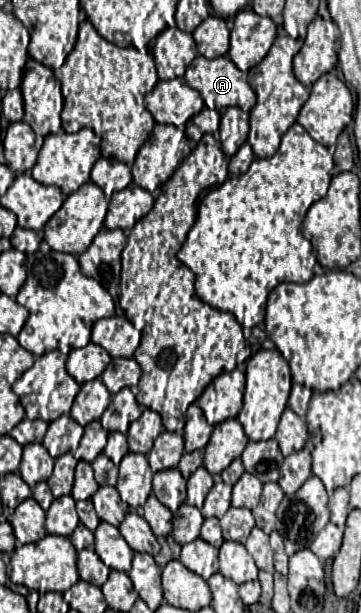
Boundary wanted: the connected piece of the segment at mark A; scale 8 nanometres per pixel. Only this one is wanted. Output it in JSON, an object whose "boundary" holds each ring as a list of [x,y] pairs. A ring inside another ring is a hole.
{"boundary":[[[196,56],[194,62],[188,66],[188,70],[184,74],[184,80],[188,82],[190,88],[200,92],[205,106],[209,109],[222,110],[222,108],[238,106],[244,112],[248,112],[256,104],[256,94],[250,88],[248,80],[246,80],[246,74],[240,72],[228,56],[220,56],[220,58],[214,58],[214,60],[208,60],[204,56]]]}

